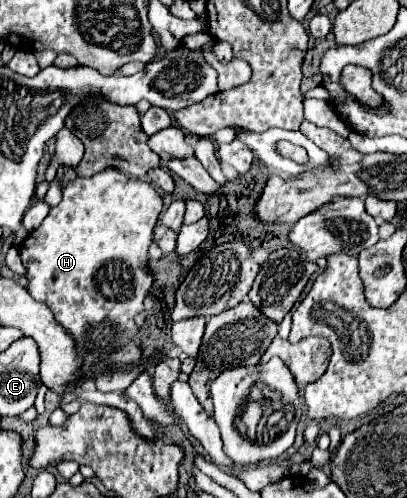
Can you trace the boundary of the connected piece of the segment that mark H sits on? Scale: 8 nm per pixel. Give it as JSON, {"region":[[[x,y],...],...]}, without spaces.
{"region":[[[102,170],[90,178],[72,180],[62,190],[62,202],[48,212],[44,222],[20,246],[28,280],[26,290],[34,300],[48,304],[56,322],[74,338],[82,358],[80,374],[96,378],[114,372],[110,368],[134,368],[142,360],[142,348],[136,344],[140,326],[134,318],[144,312],[144,298],[154,284],[148,268],[148,248],[160,212],[162,198],[148,182],[132,180],[122,176],[122,172]]]}

